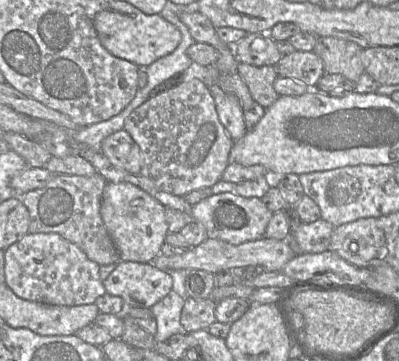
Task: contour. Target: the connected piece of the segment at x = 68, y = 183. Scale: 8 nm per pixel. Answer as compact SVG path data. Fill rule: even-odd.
M98 173L92 176L54 175L45 187L25 193L21 199L30 216L29 233L57 233L78 246L90 260L100 266L118 263L119 253L101 217L101 200L106 183Z

